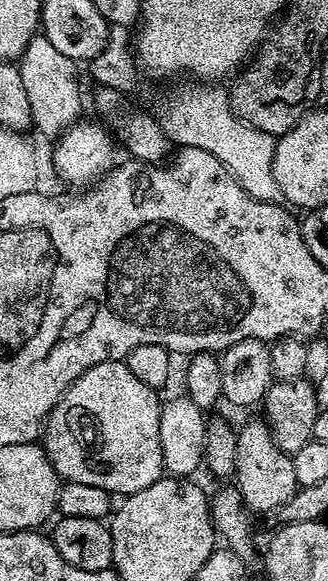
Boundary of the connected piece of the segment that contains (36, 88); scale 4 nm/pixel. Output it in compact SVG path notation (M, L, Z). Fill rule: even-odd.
M38 33L26 45L18 60L22 73L22 85L26 89L26 97L30 100L32 127L40 135L45 135L49 141L55 140L64 134L73 123L81 118L80 115L80 75L76 72L77 64L61 50L57 50L43 33Z

